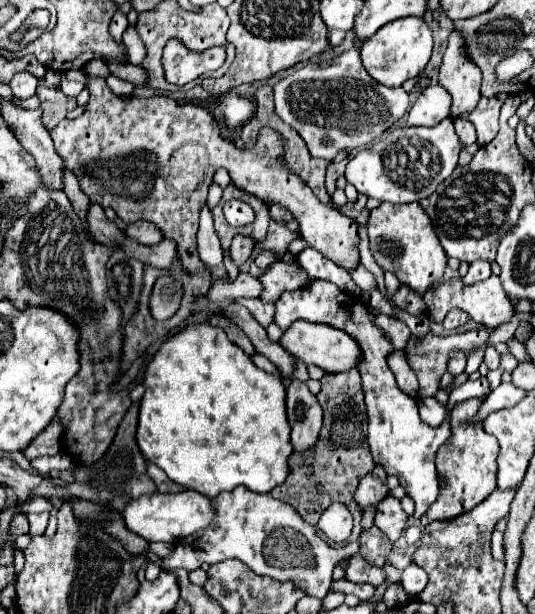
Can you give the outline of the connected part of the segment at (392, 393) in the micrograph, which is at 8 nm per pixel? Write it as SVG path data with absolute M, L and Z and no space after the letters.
M315 280L307 290L301 292L283 292L275 302L275 324L281 330L287 330L295 320L329 324L333 328L349 332L349 336L353 336L361 344L365 360L361 360L361 368L357 370L363 378L363 392L369 416L369 446L373 452L373 460L375 464L383 466L387 474L399 478L399 482L407 488L407 494L415 500L413 516L421 518L439 494L435 452L451 436L449 418L445 418L445 422L439 428L431 428L421 420L417 400L399 390L395 376L387 366L387 354L393 350L391 342L373 324L371 312L355 294L341 292L333 282L327 280Z

